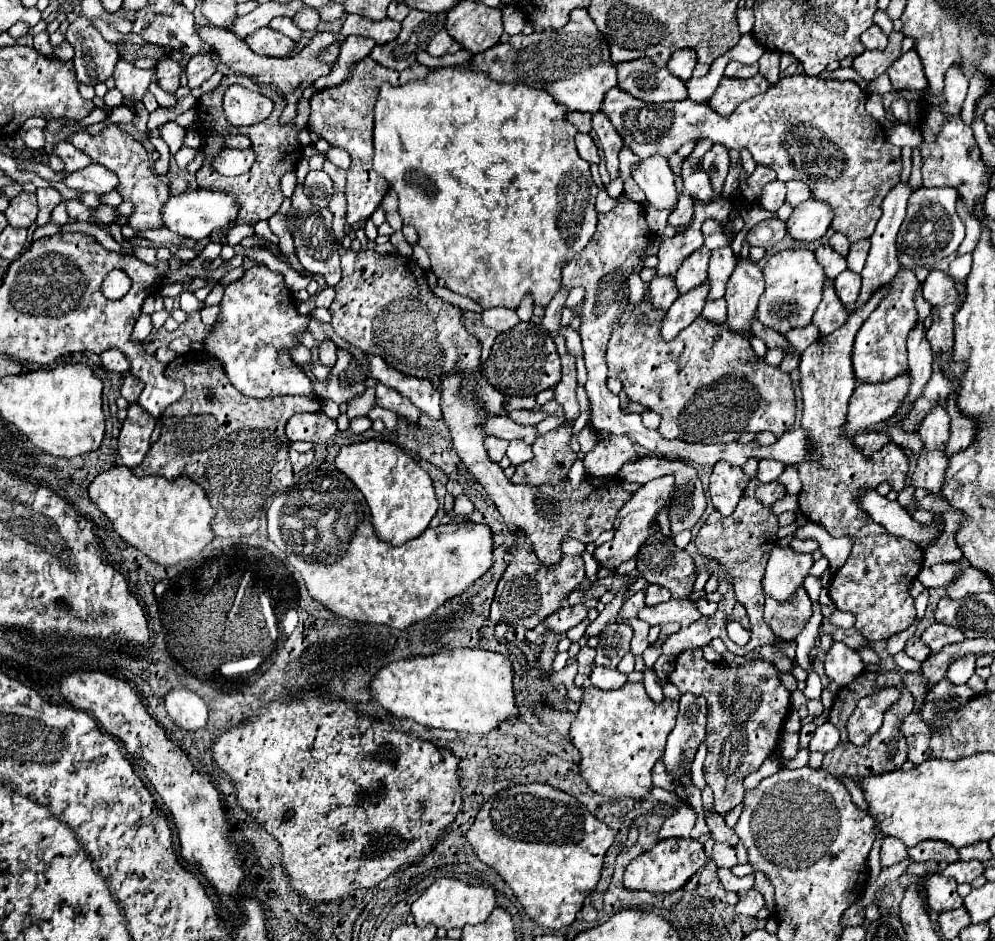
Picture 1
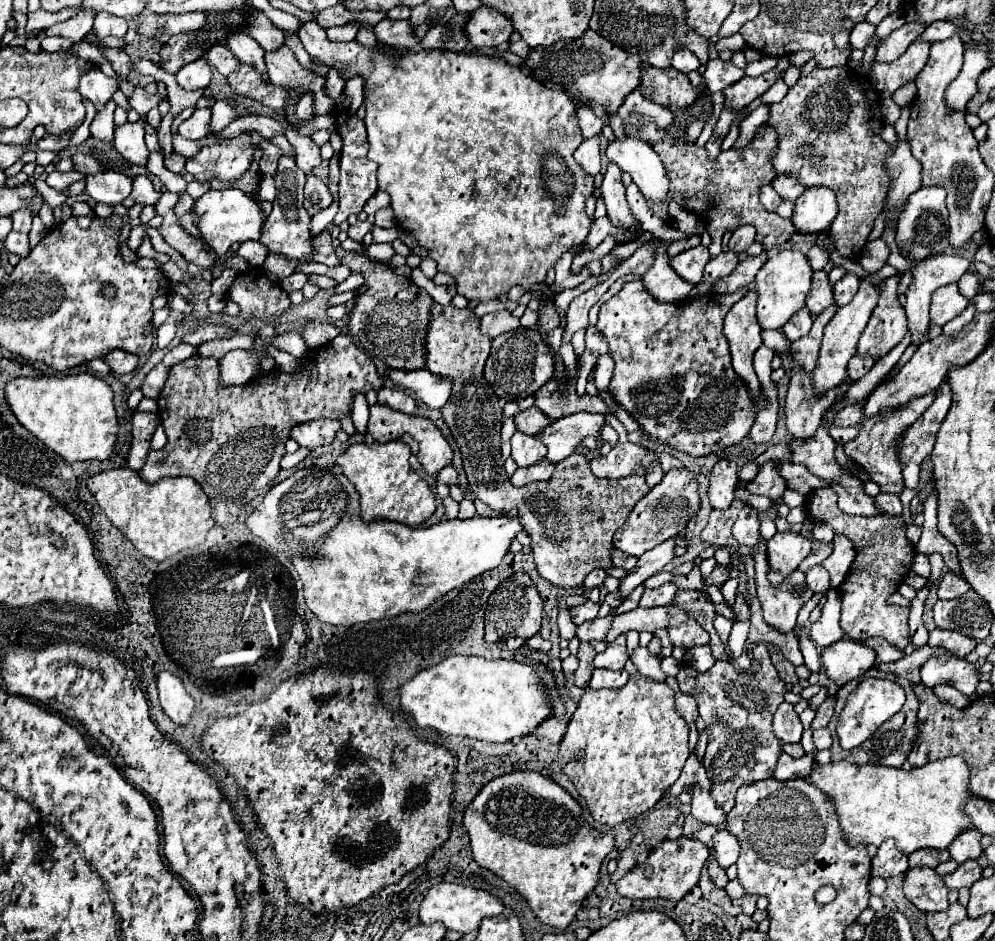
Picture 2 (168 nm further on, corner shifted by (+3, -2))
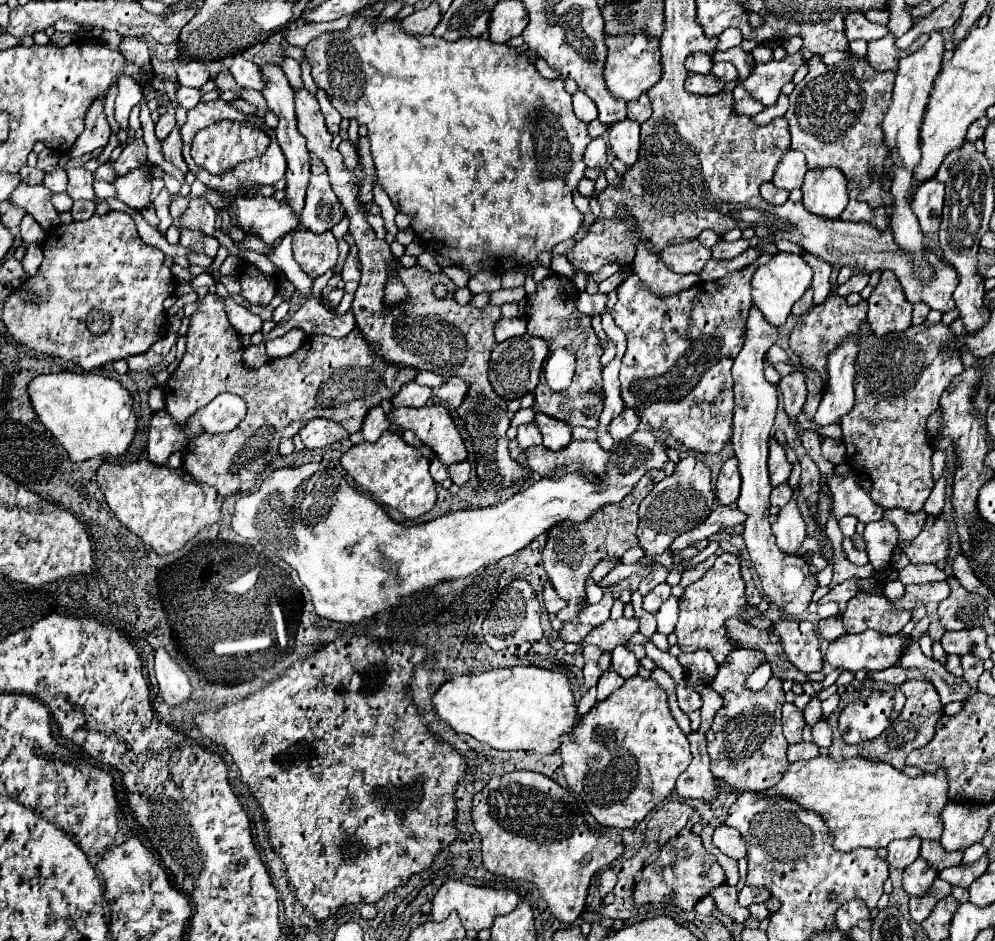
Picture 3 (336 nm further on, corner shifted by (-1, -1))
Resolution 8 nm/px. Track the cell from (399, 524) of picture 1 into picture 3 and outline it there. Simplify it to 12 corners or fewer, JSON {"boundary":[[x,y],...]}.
{"boundary":[[395,432],[361,442],[341,466],[415,520],[435,506],[429,460]]}

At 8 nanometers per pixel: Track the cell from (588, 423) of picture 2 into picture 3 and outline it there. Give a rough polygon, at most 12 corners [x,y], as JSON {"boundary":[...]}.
{"boundary":[[625,408],[607,432],[619,442],[637,430],[639,416]]}

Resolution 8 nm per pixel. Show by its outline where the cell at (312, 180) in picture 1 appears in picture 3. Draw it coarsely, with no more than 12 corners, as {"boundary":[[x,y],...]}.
{"boundary":[[327,174],[311,176],[301,224],[315,234],[341,220]]}

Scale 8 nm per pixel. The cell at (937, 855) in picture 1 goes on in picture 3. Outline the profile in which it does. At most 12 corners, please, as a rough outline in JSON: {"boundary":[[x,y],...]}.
{"boundary":[[923,840],[919,856],[935,870],[959,866],[963,852]]}

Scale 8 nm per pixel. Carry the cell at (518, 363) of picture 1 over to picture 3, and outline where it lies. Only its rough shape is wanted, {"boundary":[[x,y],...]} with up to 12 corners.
{"boundary":[[523,334],[495,346],[489,382],[503,400],[539,384],[549,344]]}

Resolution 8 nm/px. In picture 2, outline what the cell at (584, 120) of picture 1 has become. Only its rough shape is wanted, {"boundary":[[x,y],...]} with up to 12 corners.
{"boundary":[[579,107],[585,137],[601,133],[603,121],[591,109]]}

